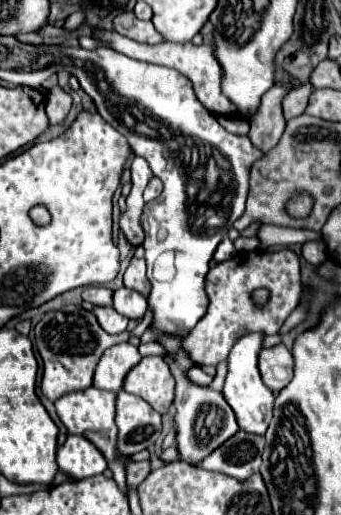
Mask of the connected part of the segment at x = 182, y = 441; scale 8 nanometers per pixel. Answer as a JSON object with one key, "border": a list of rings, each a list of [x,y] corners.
{"border":[[[168,353],[166,363],[170,365],[174,377],[176,377],[176,445],[180,451],[182,461],[196,465],[200,459],[204,459],[210,451],[220,447],[228,437],[232,437],[238,431],[238,423],[234,419],[234,411],[230,411],[230,405],[226,399],[222,399],[222,393],[212,391],[208,387],[198,387],[190,383],[184,375],[188,367],[192,367],[192,361],[186,357],[186,353],[172,355]]]}

